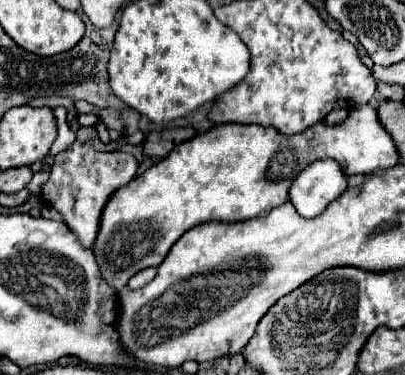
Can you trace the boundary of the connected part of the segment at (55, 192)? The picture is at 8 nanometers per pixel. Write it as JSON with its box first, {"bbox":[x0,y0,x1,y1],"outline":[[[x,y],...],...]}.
{"bbox":[41,141,137,249],"outline":[[[75,141],[71,147],[67,147],[63,153],[55,157],[51,177],[45,183],[41,197],[45,203],[55,207],[61,215],[63,221],[69,225],[69,229],[79,237],[81,245],[91,249],[97,231],[101,225],[101,213],[109,197],[123,185],[127,185],[137,173],[137,161],[129,153],[103,153],[95,151],[91,143]]]}

